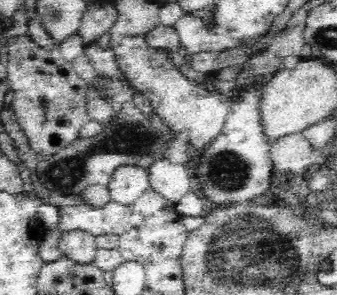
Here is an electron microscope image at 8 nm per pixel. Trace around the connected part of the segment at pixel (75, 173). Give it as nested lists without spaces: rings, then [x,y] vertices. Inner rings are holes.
[[[132,99],[123,101],[117,114],[113,113],[102,126],[97,134],[86,138],[75,137],[71,142],[64,144],[63,148],[45,155],[41,162],[37,163],[32,174],[40,191],[57,190],[72,199],[86,186],[107,187],[111,175],[121,166],[148,170],[155,162],[165,159],[171,140],[177,135],[157,109],[143,111]]]

